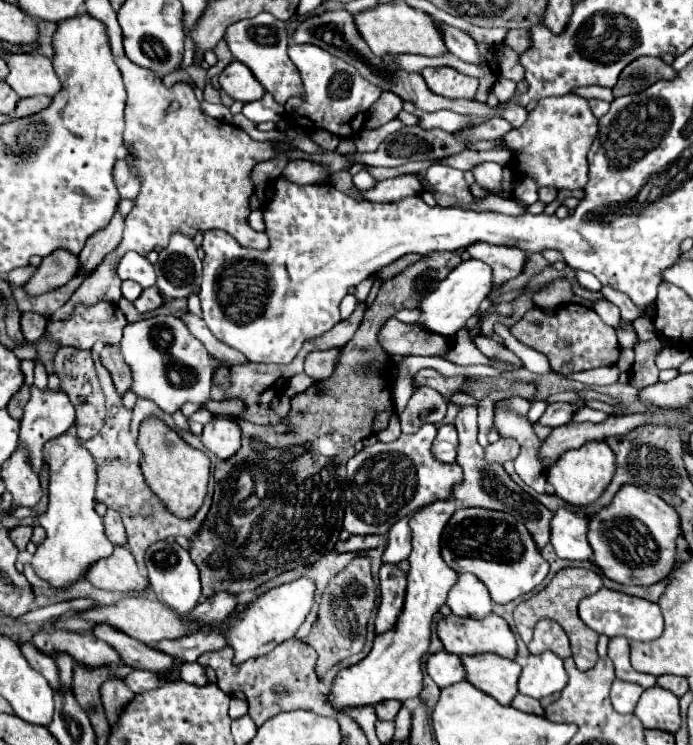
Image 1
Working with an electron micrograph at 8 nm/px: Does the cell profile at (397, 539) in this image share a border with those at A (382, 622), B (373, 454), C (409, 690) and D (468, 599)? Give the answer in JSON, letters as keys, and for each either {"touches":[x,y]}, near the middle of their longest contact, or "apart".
{"A":{"touches":[389,563]},"B":{"touches":[399,519]},"C":{"touches":[411,535]},"D":"apart"}

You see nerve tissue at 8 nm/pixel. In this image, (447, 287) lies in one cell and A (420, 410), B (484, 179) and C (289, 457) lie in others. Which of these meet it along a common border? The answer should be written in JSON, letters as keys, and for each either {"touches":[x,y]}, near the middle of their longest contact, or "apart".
{"A":"apart","B":"apart","C":{"touches":[438,284]}}

